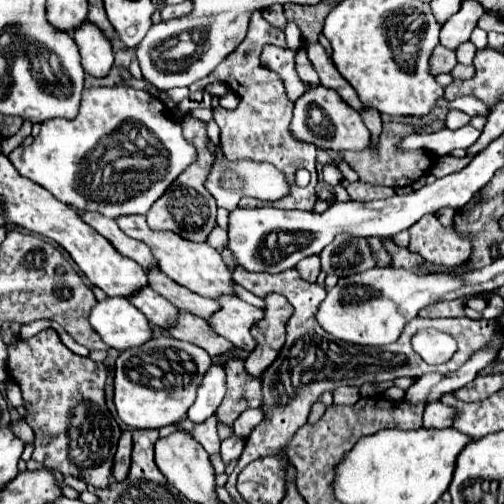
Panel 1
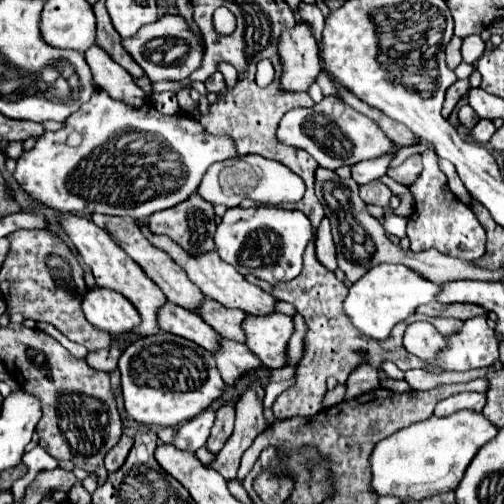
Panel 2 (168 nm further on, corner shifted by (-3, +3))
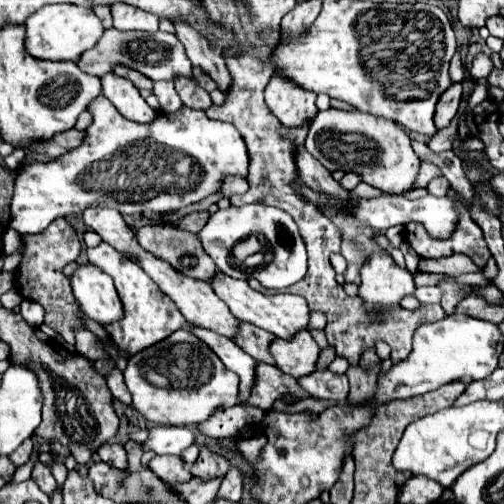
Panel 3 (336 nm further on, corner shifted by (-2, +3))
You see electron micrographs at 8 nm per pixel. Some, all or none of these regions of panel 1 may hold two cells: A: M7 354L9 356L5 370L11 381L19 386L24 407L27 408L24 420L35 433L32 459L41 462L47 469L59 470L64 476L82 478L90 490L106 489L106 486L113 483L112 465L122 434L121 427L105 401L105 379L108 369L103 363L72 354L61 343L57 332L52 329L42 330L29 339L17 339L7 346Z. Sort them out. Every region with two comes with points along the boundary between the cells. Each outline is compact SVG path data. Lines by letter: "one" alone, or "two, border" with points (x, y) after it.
A: one

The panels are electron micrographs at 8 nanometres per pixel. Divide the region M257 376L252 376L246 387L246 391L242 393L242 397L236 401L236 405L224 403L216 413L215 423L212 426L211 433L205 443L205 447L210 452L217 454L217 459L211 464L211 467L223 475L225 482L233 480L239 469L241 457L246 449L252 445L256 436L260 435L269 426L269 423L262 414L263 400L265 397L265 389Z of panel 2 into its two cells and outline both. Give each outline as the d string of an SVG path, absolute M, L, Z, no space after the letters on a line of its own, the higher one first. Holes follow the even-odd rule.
M252 376L246 391L236 401L233 433L211 464L215 471L223 475L225 482L236 477L242 455L256 436L269 426L262 414L265 389L260 383L257 376Z
M224 403L216 413L215 423L212 426L211 433L205 443L205 447L210 452L217 454L226 440L230 438L234 430L235 423L235 407L229 403Z

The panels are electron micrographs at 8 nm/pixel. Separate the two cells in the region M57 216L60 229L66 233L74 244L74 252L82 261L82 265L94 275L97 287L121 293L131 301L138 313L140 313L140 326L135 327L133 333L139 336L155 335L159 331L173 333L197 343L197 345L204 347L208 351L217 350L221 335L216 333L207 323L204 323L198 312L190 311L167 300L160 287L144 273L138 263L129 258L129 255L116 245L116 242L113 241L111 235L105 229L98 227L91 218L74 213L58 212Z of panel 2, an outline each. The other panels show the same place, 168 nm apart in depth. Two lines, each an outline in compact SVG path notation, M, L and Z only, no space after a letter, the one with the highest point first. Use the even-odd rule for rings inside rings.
M58 212L57 216L60 229L66 233L74 244L74 252L76 252L80 261L82 261L82 265L94 275L97 287L121 293L131 301L138 313L140 313L140 326L135 327L133 333L139 336L155 335L155 333L158 333L160 328L157 324L157 312L167 300L160 287L144 273L138 263L129 258L129 255L116 245L111 235L105 229L98 227L91 218L67 212Z
M170 300L158 309L157 324L160 331L189 339L208 351L216 351L221 335L204 323L198 312L180 307Z

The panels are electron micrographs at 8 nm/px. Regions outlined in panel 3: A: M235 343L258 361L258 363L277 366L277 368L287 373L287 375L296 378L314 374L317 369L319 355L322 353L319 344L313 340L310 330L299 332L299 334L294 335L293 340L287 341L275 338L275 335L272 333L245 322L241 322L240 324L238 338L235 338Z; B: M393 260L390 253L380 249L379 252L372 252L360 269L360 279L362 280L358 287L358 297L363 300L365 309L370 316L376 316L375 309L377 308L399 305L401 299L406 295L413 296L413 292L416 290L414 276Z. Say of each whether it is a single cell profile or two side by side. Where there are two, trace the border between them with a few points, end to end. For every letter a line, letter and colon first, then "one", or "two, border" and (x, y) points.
A: two, border (276, 338), (269, 346), (270, 354), (274, 358), (276, 365)
B: one

